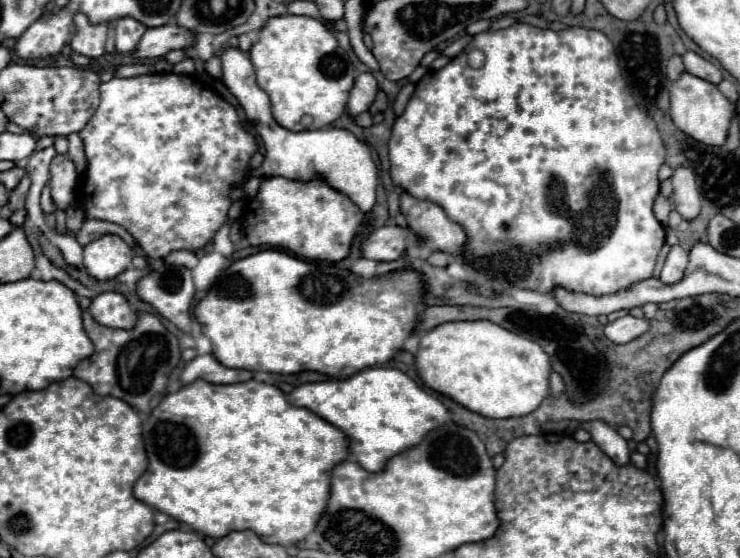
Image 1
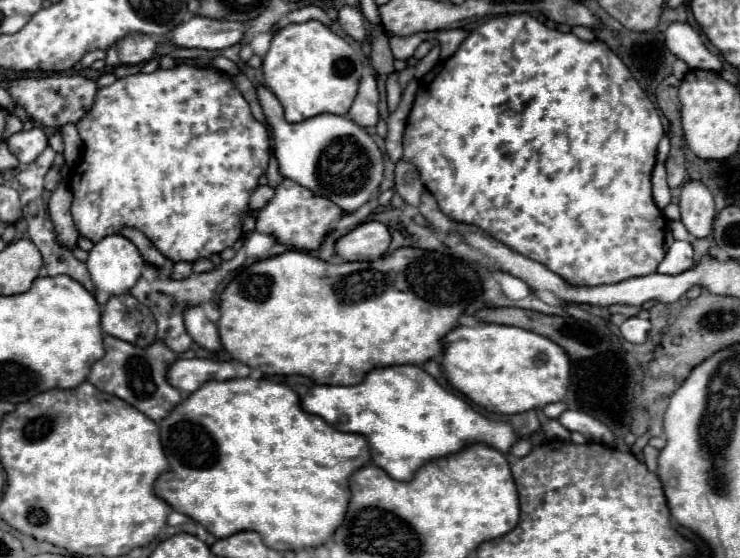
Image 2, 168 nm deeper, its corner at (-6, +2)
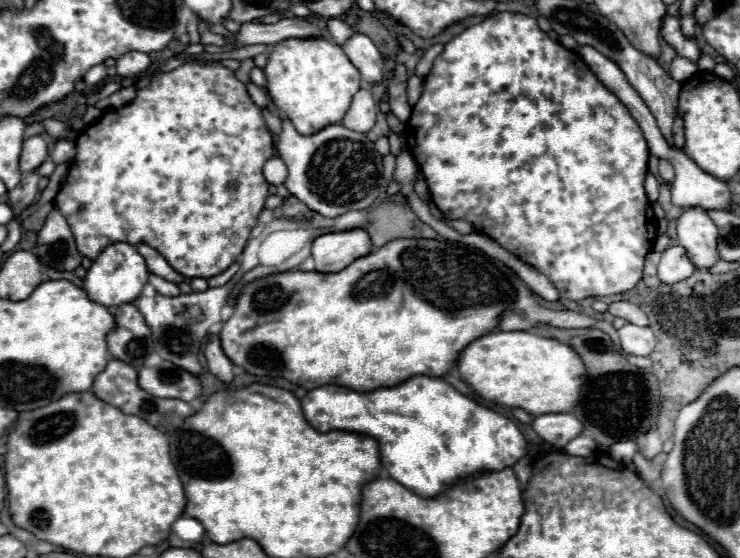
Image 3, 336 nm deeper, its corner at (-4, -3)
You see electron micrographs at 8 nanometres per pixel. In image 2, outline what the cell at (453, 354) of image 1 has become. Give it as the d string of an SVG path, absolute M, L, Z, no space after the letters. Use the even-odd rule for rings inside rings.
M483 325L483 327L457 327L445 339L445 353L441 359L445 377L449 383L459 389L467 399L485 407L487 411L513 415L529 409L541 409L547 403L557 403L565 399L569 387L569 355L543 335L525 331L521 327L509 325Z

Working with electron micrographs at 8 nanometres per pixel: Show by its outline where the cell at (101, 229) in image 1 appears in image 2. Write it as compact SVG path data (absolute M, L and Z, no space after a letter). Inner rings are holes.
M125 227L123 231L121 231L121 235L123 237L127 237L127 239L131 239L133 243L135 243L135 247L141 251L141 255L143 255L143 259L147 261L147 263L151 263L151 265L157 265L157 267L161 267L163 263L165 263L165 257L163 257L163 253L161 251L157 251L157 247L141 233L141 231L137 231L137 229L131 229L131 227Z

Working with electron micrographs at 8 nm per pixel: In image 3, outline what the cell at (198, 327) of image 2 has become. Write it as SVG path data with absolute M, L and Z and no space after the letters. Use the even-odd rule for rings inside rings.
M217 334L209 336L207 348L205 348L205 358L207 358L207 366L209 366L211 374L215 374L223 382L231 382L231 378L233 378L233 362L223 354Z

